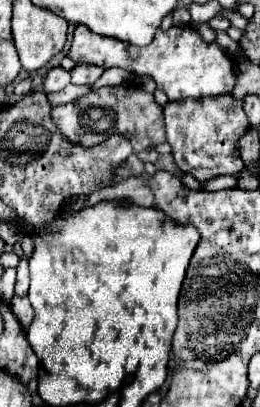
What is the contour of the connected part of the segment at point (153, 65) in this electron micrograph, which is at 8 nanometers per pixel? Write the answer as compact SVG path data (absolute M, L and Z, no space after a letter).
M76 25L74 41L68 51L68 55L76 61L86 61L92 65L98 65L102 69L110 67L122 67L136 75L150 75L158 89L162 89L170 101L182 99L182 97L218 97L232 93L236 85L236 69L232 57L220 49L216 43L206 43L200 33L192 27L170 27L170 29L158 29L156 37L146 47L134 47L126 41L116 41L114 37L104 37L98 33L92 33L84 25Z

